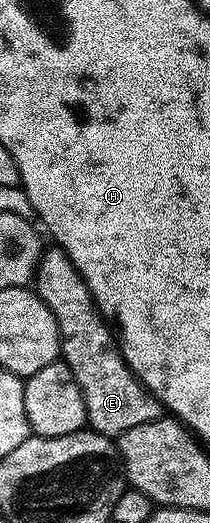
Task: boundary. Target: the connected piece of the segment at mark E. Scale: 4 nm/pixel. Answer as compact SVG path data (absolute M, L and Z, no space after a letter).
M48 245L39 257L33 289L41 296L41 300L45 300L49 312L53 312L57 320L61 358L71 369L81 388L87 426L99 434L104 434L106 438L115 440L120 434L129 432L129 428L137 428L137 424L149 424L161 417L159 402L127 367L127 361L123 359L120 343L112 327L95 307L85 280L59 246Z

